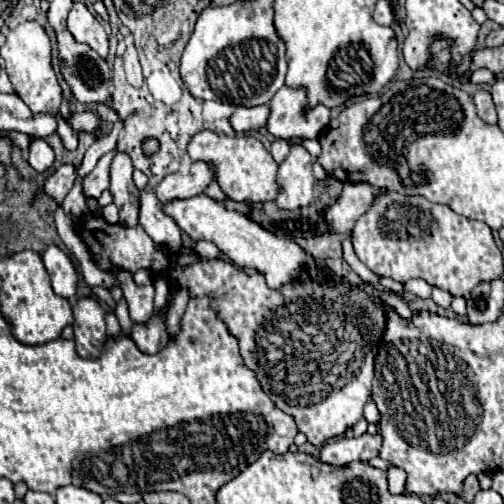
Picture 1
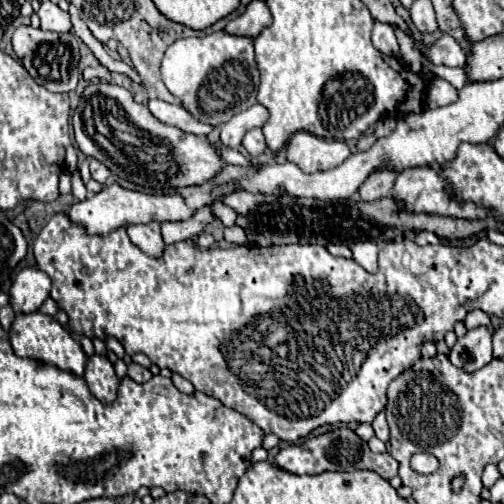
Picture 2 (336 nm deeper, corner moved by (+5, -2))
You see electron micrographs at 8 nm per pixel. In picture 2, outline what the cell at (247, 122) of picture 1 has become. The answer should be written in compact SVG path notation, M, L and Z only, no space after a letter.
M150 99L148 101L148 109L152 111L152 115L166 123L166 125L172 125L172 127L178 127L186 133L194 133L194 135L200 135L200 137L206 137L212 127L210 125L204 125L200 121L196 121L182 105L176 105L176 103L166 103L166 101L160 101L160 99Z

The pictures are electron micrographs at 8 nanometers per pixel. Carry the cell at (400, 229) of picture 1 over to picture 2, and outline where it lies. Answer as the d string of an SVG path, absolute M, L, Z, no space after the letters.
M470 311L468 317L466 317L466 321L464 321L464 325L468 329L474 329L476 325L488 325L488 327L492 327L492 321L490 321L490 317L484 311Z

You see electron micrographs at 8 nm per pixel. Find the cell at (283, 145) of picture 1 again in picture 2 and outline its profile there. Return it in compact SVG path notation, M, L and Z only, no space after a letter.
M250 129L244 139L242 139L242 145L244 149L252 155L252 157L260 157L266 149L266 143L264 143L264 135L262 135L262 129Z

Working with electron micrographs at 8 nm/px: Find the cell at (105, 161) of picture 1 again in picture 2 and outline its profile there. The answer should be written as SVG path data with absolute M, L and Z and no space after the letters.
M90 159L90 173L92 173L92 177L98 181L98 183L108 183L108 179L110 179L110 171L108 171L108 167L106 165L102 165L100 161L96 161L96 159Z

